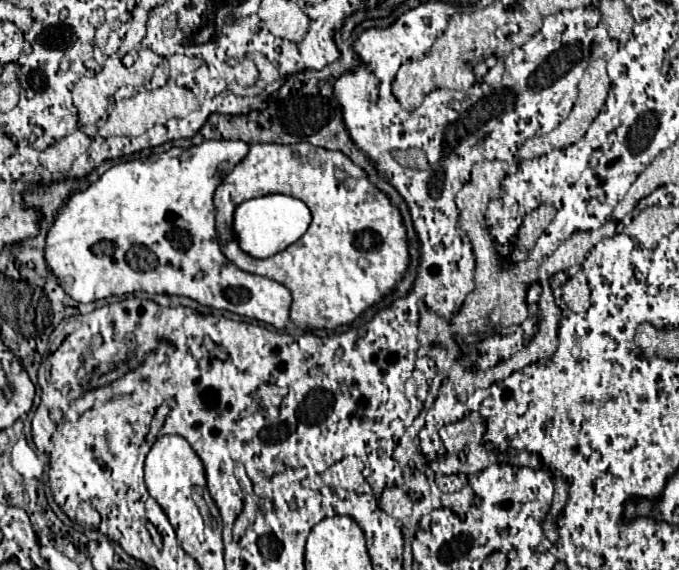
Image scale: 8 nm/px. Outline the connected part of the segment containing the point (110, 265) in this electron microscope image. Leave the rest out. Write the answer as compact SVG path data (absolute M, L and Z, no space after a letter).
M203 141L201 145L183 149L183 147L173 147L161 155L155 155L153 161L141 161L141 159L133 159L133 161L125 161L125 163L115 163L113 167L109 167L95 183L91 183L87 189L83 191L75 191L65 203L63 207L57 211L53 225L47 231L47 239L45 239L45 261L47 267L51 269L51 273L57 277L59 285L63 285L65 293L79 301L79 303L91 303L91 301L99 301L111 295L125 295L125 293L135 293L135 291L145 291L145 293L165 293L165 295L183 295L183 297L191 297L201 305L207 307L215 307L215 309L225 309L249 319L257 319L263 323L273 325L275 329L283 329L289 323L289 305L291 305L291 293L287 287L283 287L277 281L271 281L267 277L261 275L253 275L253 273L245 273L241 269L237 269L235 265L231 265L225 255L219 249L217 243L217 233L215 233L215 207L213 207L213 191L217 187L217 183L221 181L221 169L225 165L229 165L229 171L247 155L249 145L243 141Z

